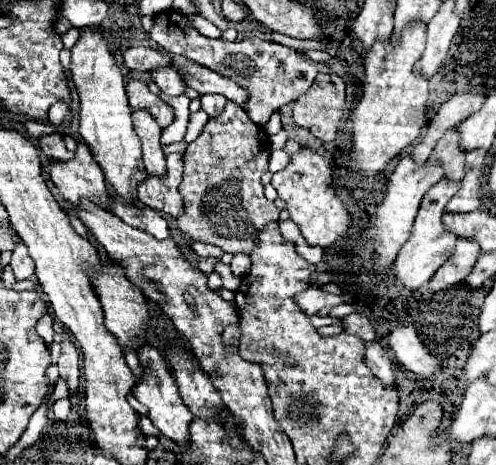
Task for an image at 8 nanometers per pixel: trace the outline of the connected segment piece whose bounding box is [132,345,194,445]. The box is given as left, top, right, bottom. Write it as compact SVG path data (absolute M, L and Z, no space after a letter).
M144 345L142 349L138 349L138 359L142 365L142 379L136 381L136 385L132 387L132 395L144 403L148 407L148 417L154 423L154 427L168 439L186 445L188 443L188 425L192 421L192 413L188 411L188 407L182 403L180 395L178 395L178 387L174 383L174 377L170 373L170 369L164 363L162 353L152 347L152 345Z

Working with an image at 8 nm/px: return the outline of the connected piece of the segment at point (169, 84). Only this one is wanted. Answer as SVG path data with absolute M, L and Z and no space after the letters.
M158 67L158 69L152 69L150 71L154 83L160 87L160 91L164 95L170 95L170 97L176 97L176 95L182 95L186 85L184 81L180 79L180 75L172 69L172 67Z

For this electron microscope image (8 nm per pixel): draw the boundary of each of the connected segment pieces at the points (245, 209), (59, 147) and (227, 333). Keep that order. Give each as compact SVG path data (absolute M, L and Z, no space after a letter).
M228 101L226 103L226 107L224 107L224 111L218 115L218 117L212 117L212 119L208 119L208 123L206 123L206 127L204 127L204 131L198 135L198 139L194 141L194 143L190 143L188 147L186 147L186 151L184 151L184 177L182 177L182 183L180 183L180 195L182 195L182 199L184 199L184 215L180 215L176 221L178 221L178 229L186 235L186 237L190 237L192 241L200 241L200 243L212 243L212 245L218 245L220 249L224 249L226 253L250 253L254 247L256 247L256 241L258 241L258 235L260 235L260 231L268 225L268 223L274 223L274 221L278 221L280 217L278 217L278 207L272 203L272 201L268 201L266 197L264 197L264 187L262 187L262 183L260 183L260 177L262 177L262 173L266 173L268 171L268 157L270 157L270 143L268 143L268 137L266 137L266 133L264 133L264 129L260 127L260 125L256 125L254 121L250 121L248 119L248 115L244 113L244 109L240 107L240 105L236 105L234 101Z
M60 133L42 135L38 139L38 147L46 153L48 159L54 159L54 161L66 161L66 159L74 157L74 153L68 153L68 149L64 145L64 137Z
M239 323L236 325L229 325L226 327L223 333L223 339L224 343L226 345L236 345L237 347L239 346L239 341L241 338L241 331L239 329Z

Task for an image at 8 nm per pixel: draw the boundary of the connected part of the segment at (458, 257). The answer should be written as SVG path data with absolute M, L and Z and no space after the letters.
M458 239L448 261L430 279L428 289L430 291L444 291L444 289L450 289L456 283L464 281L464 277L472 271L478 255L480 255L480 249L474 241Z

